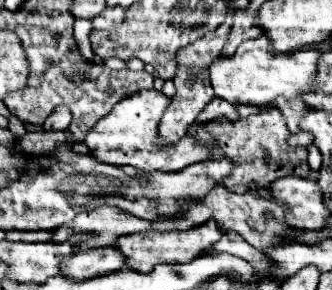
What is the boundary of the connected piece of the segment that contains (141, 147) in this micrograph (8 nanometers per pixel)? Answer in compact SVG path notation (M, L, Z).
M141 90L133 96L127 96L119 100L113 110L103 116L97 126L91 128L91 132L85 138L85 144L93 150L93 156L107 164L131 164L143 172L151 170L183 170L189 164L209 160L213 156L213 148L203 144L191 134L185 134L177 144L171 146L159 146L157 144L157 130L163 112L171 104L171 98L157 90Z

